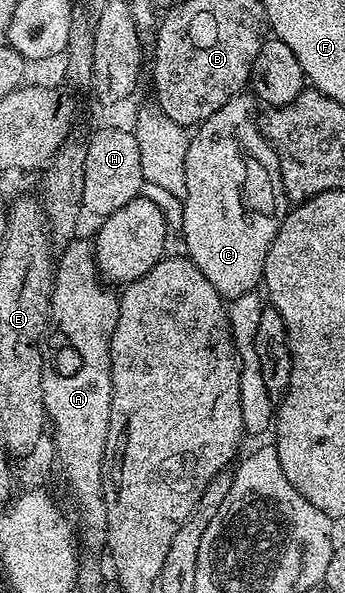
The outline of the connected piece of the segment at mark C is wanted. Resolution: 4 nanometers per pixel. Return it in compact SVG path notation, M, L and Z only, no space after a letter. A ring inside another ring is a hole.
M240 95L229 99L229 103L225 103L225 107L221 107L221 111L213 111L213 115L209 115L209 119L194 130L185 154L185 182L188 193L182 200L184 221L181 228L183 245L187 248L185 253L189 260L195 264L197 271L201 271L201 275L205 275L205 279L209 279L209 283L213 285L220 297L224 299L234 299L260 288L263 280L263 268L265 267L265 255L269 251L269 247L273 243L273 239L277 235L284 217L289 212L289 202L287 200L287 193L283 189L279 160L275 154L275 149L263 137L263 130L260 122L257 120L257 113L255 117L255 105L257 106L256 98L251 95Z

